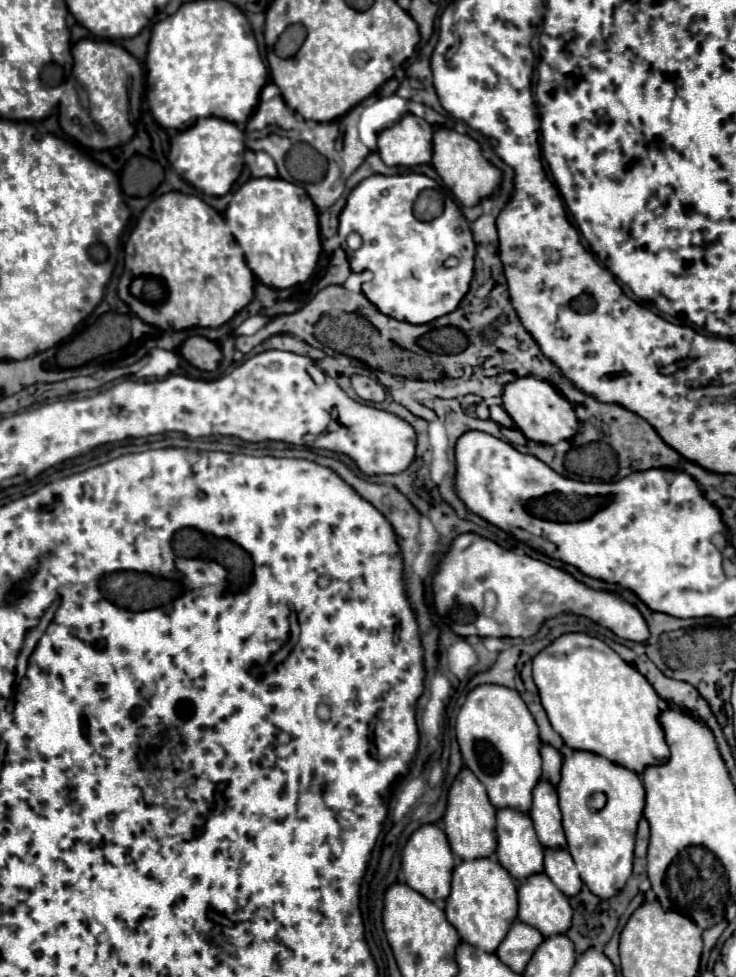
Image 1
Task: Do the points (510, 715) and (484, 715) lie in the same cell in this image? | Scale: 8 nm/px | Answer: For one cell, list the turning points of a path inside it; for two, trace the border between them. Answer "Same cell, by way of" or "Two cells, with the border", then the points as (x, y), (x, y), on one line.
Same cell, by way of (486, 716)

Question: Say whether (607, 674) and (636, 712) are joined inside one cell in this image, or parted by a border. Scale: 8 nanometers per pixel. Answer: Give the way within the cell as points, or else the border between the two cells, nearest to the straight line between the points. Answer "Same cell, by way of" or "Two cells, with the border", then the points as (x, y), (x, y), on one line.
Same cell, by way of (616, 692)

